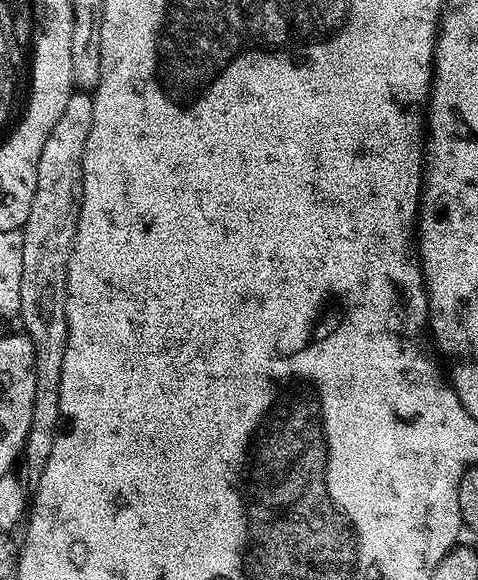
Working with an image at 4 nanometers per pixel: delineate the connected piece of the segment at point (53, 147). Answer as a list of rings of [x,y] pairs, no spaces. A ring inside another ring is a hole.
[[[76,92],[68,100],[60,120],[44,140],[40,164],[36,168],[36,196],[32,196],[32,212],[22,225],[22,251],[24,268],[20,276],[20,308],[18,318],[26,337],[32,340],[36,396],[32,400],[32,424],[28,428],[24,462],[41,472],[52,456],[52,444],[62,422],[60,412],[60,372],[64,364],[66,347],[66,281],[68,260],[74,247],[78,227],[78,207],[82,196],[82,161],[88,132],[92,132],[93,97],[86,92]]]

